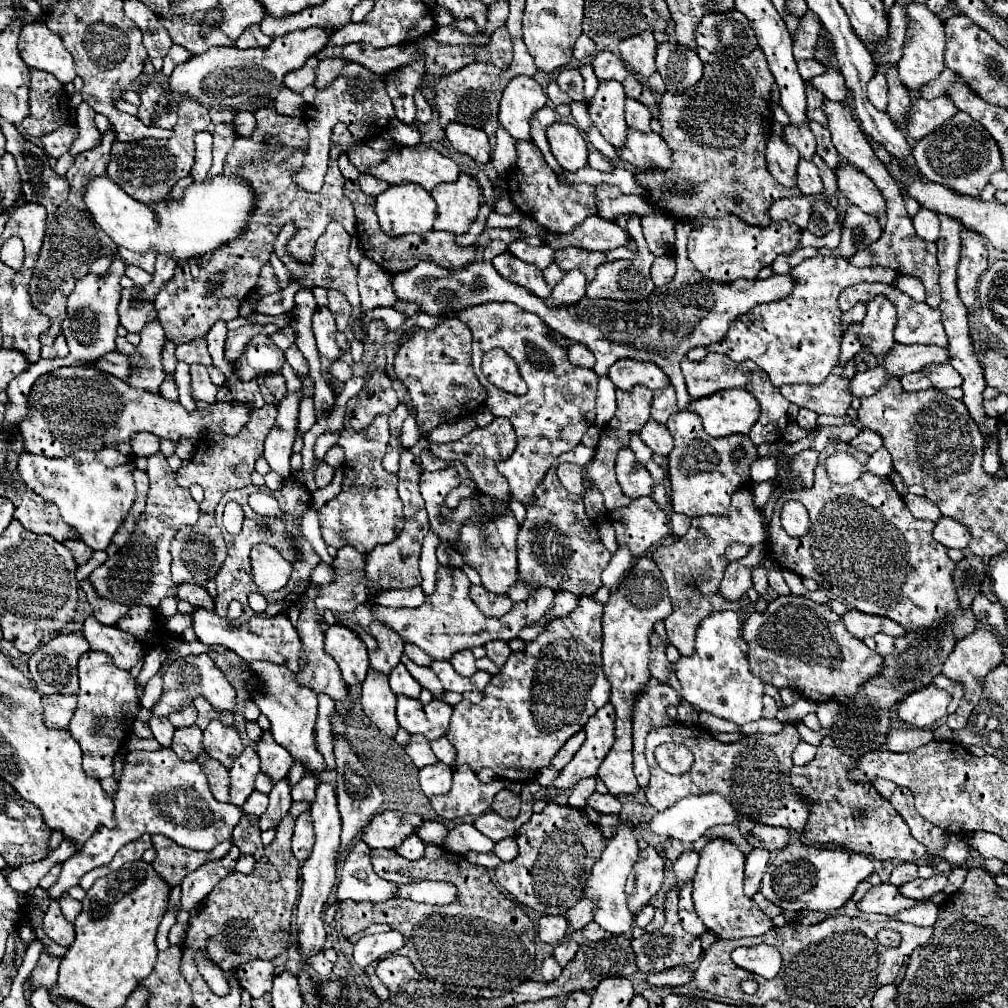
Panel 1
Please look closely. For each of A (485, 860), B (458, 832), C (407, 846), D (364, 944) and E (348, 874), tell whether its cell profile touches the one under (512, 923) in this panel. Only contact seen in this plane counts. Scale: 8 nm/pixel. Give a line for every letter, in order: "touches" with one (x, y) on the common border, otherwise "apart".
A: touches (474, 863)
B: touches (451, 851)
C: touches (410, 859)
D: touches (402, 937)
E: touches (384, 900)

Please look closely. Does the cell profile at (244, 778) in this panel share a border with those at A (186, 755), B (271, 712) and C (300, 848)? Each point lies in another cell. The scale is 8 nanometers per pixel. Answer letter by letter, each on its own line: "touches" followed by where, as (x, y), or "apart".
A: apart
B: apart
C: apart

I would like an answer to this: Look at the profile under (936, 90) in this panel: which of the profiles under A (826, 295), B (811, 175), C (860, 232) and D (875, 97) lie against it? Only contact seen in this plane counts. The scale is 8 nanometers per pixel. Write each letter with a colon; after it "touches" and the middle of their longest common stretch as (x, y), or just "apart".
A: apart
B: apart
C: apart
D: apart

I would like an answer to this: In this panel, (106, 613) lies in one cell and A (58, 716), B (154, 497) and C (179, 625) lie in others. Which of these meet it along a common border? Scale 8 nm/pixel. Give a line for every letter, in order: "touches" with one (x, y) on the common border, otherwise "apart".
A: apart
B: touches (105, 597)
C: apart

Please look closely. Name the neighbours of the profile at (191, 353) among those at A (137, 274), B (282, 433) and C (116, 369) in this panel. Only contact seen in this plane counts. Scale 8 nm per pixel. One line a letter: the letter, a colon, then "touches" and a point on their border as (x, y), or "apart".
A: apart
B: apart
C: apart

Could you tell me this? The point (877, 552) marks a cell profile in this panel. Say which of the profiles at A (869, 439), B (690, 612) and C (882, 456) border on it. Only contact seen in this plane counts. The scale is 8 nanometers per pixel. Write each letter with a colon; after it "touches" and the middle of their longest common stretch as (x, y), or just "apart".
A: touches (857, 449)
B: touches (766, 533)
C: touches (874, 474)

